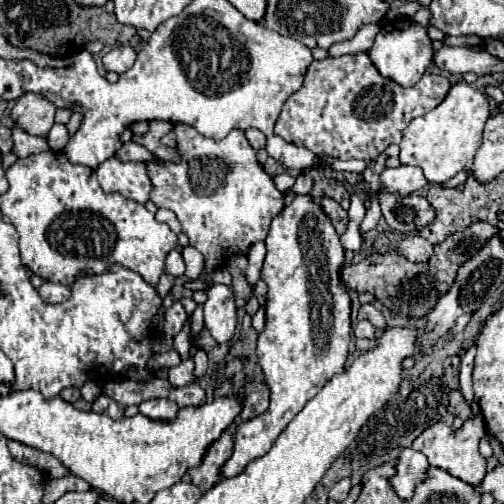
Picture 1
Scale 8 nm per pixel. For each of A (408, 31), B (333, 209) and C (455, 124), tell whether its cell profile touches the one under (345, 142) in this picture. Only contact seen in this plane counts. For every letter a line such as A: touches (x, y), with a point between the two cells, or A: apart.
A: touches (391, 79)
B: apart
C: touches (423, 114)

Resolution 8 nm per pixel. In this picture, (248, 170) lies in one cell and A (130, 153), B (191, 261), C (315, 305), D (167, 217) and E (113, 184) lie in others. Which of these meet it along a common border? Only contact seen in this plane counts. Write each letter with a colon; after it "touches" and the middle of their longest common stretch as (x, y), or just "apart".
A: touches (153, 162)
B: touches (201, 253)
C: touches (272, 221)
D: touches (174, 214)
E: touches (150, 180)

